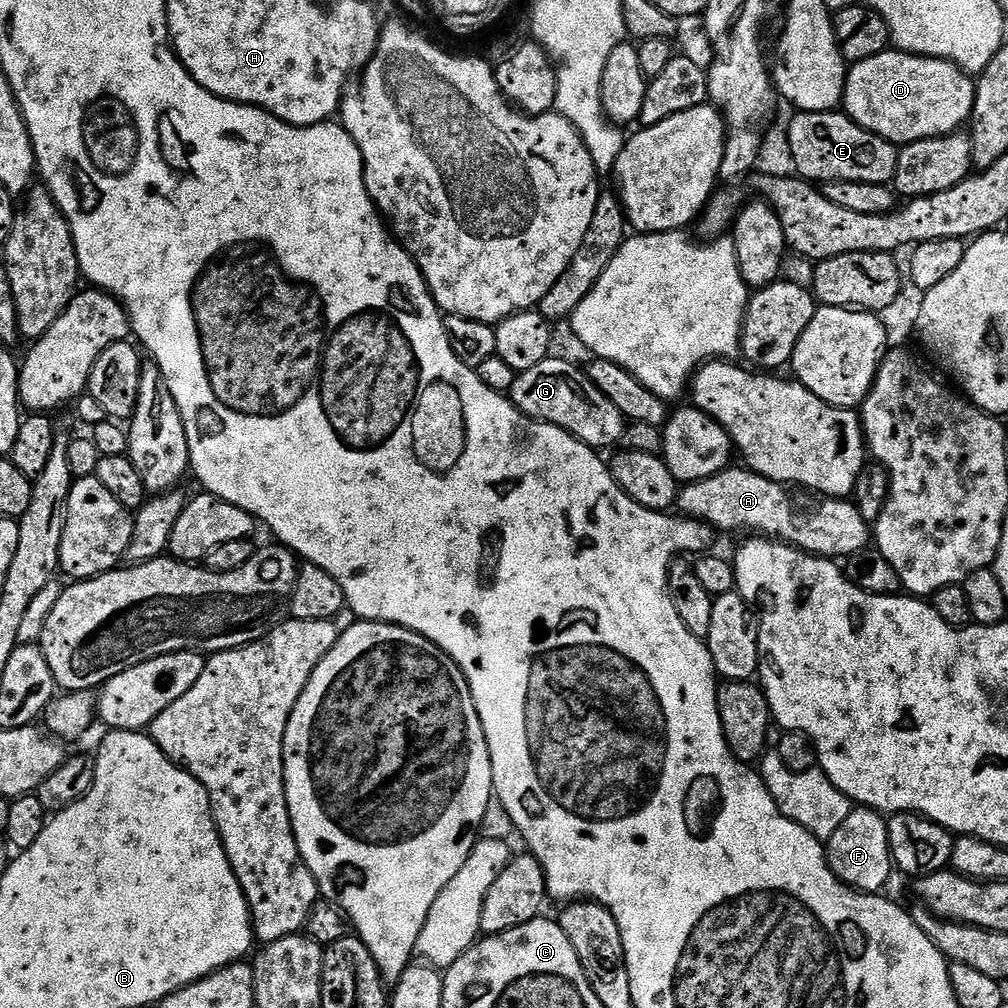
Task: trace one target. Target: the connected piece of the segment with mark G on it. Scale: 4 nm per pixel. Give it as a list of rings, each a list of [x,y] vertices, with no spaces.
[[[549,358],[519,373],[510,393],[512,405],[531,420],[545,420],[566,430],[591,448],[605,450],[623,441],[627,421],[614,402],[610,401],[594,382],[587,378],[585,369],[575,368],[568,360]]]

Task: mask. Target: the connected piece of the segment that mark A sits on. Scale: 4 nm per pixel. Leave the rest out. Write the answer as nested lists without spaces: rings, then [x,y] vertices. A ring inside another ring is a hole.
[[[728,466],[723,470],[713,471],[712,476],[705,480],[696,480],[679,489],[678,508],[681,508],[685,517],[696,522],[703,522],[713,529],[721,528],[724,532],[748,532],[744,534],[759,534],[761,537],[777,541],[781,544],[791,544],[802,552],[811,552],[814,556],[825,558],[847,558],[865,551],[870,544],[870,525],[858,514],[855,503],[848,498],[824,498],[817,508],[809,512],[792,512],[792,496],[783,484],[775,484],[773,480],[767,480],[757,472],[747,467]]]

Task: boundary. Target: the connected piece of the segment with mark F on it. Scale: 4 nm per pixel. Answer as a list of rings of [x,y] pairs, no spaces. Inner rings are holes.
[[[863,806],[853,807],[852,812],[834,830],[834,834],[826,842],[828,864],[832,872],[843,884],[858,892],[880,894],[885,891],[888,879],[894,873],[892,855],[888,845],[888,820],[881,813],[873,812]]]

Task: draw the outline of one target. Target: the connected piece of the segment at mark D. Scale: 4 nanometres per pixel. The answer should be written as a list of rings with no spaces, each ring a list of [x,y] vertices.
[[[889,50],[848,68],[842,108],[858,126],[903,146],[963,129],[975,101],[973,77],[952,61]]]

